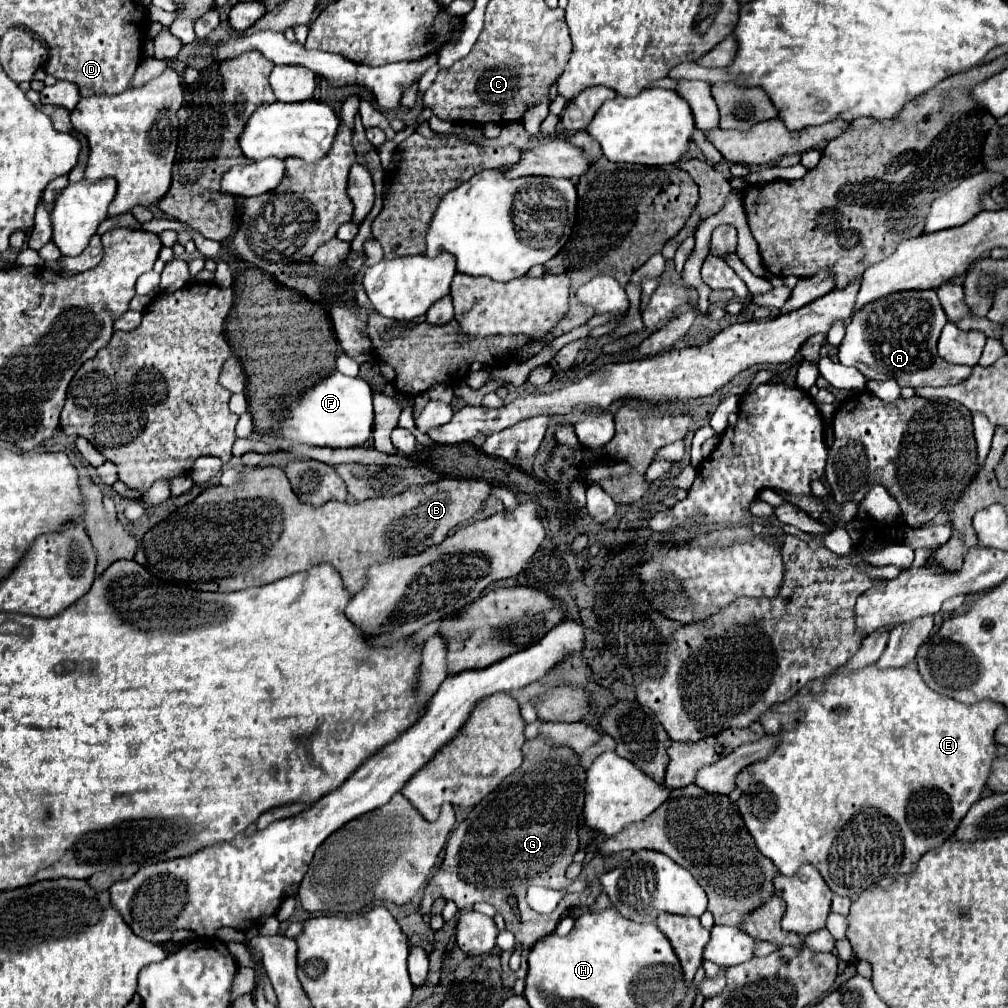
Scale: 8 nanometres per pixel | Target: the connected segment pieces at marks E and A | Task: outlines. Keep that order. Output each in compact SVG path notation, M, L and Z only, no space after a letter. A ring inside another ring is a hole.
M871 663L863 669L851 671L851 673L831 673L823 679L823 689L819 693L813 693L811 689L799 691L789 701L785 701L781 705L774 705L771 707L771 711L763 713L759 717L759 723L763 725L767 735L773 735L779 739L779 745L775 747L775 751L767 759L747 765L735 777L737 789L743 791L735 805L737 805L737 811L743 819L749 835L755 841L757 849L767 859L771 859L775 863L775 867L779 869L779 875L775 875L773 887L775 887L775 893L781 895L787 903L785 915L781 919L781 927L785 931L793 931L797 935L809 935L817 929L823 929L827 915L829 915L833 893L851 897L851 895L859 895L859 891L863 891L863 889L889 887L893 883L895 875L909 873L913 863L917 863L923 853L927 853L933 847L943 845L949 839L949 835L955 831L959 821L965 817L969 807L981 797L981 791L985 787L985 781L987 781L989 769L991 769L991 761L997 757L997 743L993 739L993 733L1005 721L1007 721L1007 709L1001 707L1001 703L995 703L991 699L983 699L983 701L977 701L973 705L965 705L965 703L955 701L947 695L939 695L939 693L931 691L925 685L925 681L921 679L917 669L911 669L911 667L879 669L875 663Z
M899 291L899 295L887 295L887 299L877 299L875 303L869 303L851 319L847 325L847 333L843 343L839 345L839 363L857 367L867 379L895 379L901 387L941 387L941 385L957 385L971 377L973 367L969 365L951 365L945 359L937 355L937 339L947 323L945 311L939 303L937 291Z

